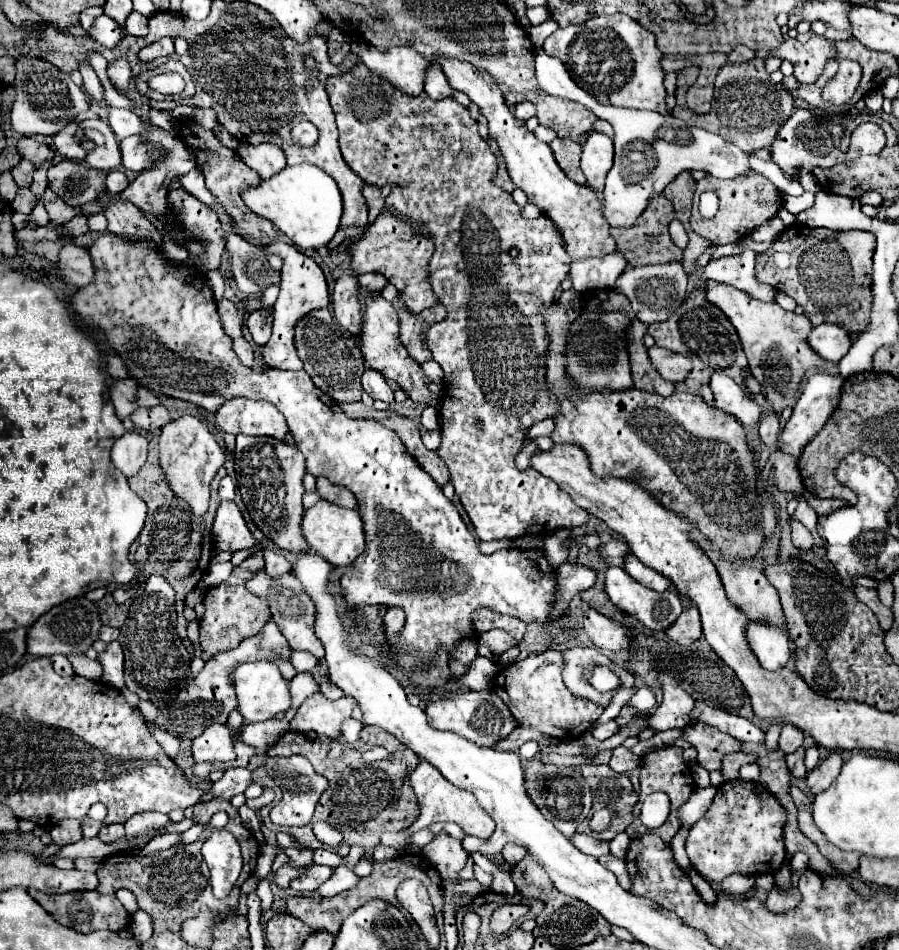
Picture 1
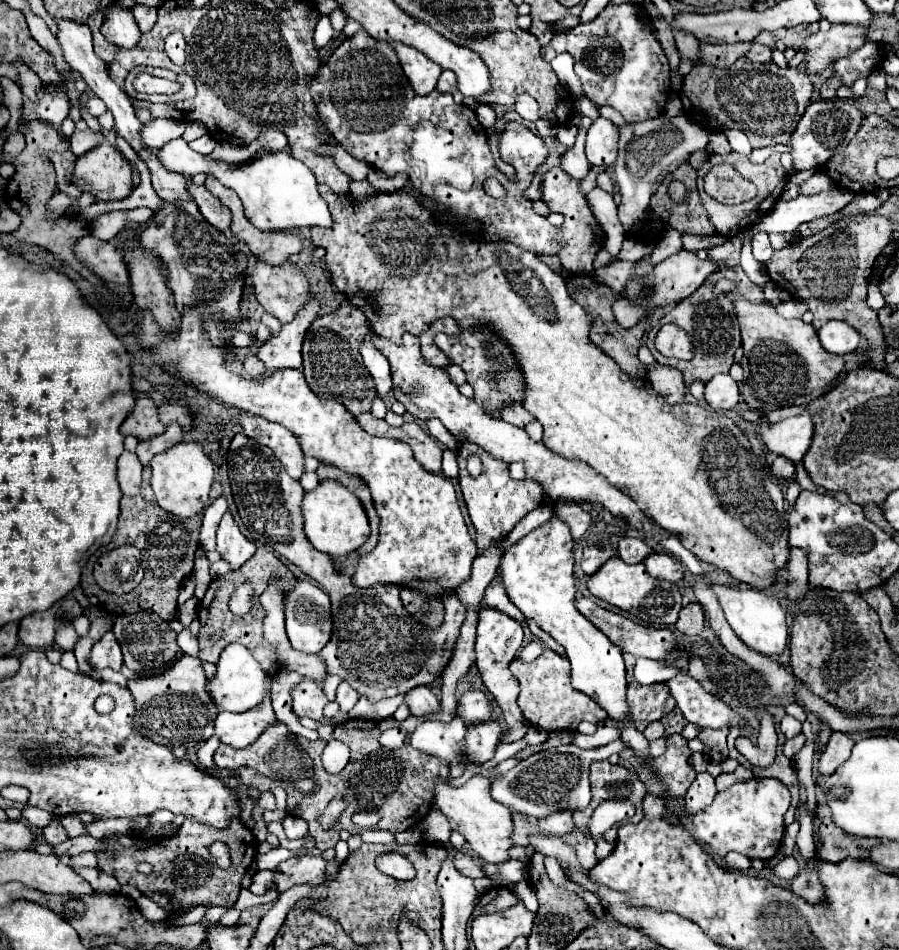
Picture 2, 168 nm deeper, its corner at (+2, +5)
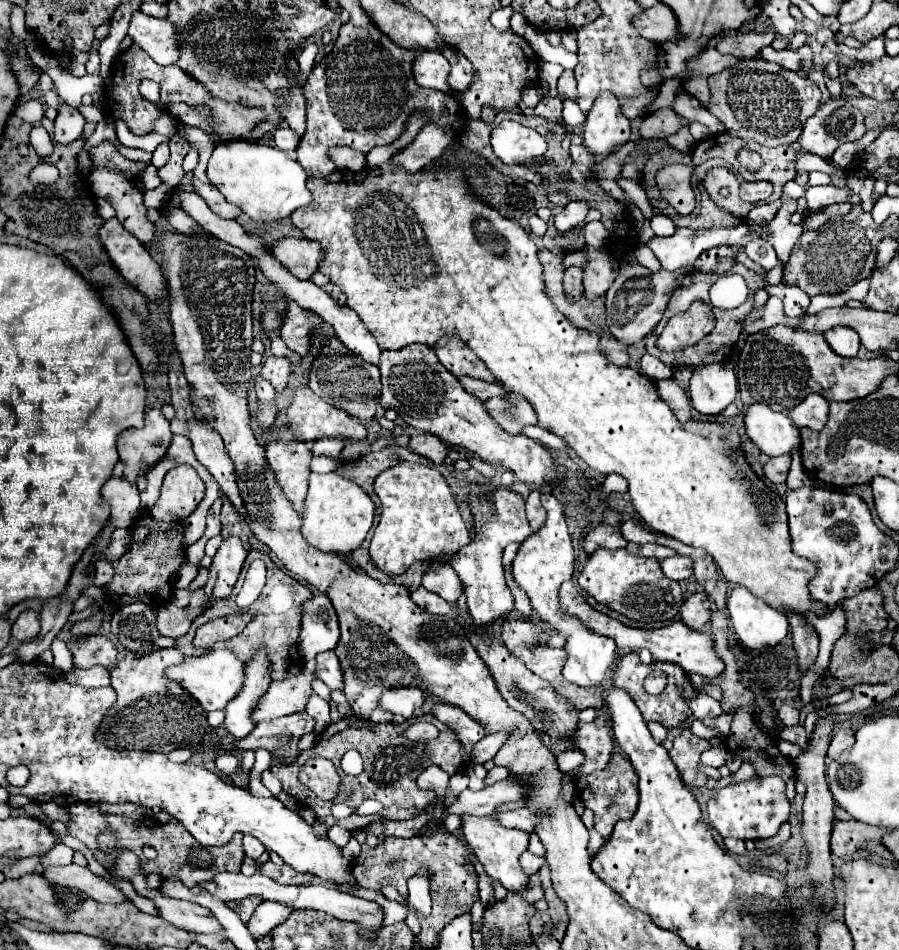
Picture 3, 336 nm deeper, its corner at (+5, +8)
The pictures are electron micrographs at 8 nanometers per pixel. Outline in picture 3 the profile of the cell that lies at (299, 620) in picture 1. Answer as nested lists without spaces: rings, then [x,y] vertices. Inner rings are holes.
[[[316,594],[308,604],[304,604],[304,620],[300,628],[300,652],[304,658],[304,668],[314,672],[316,656],[326,650],[334,650],[340,640],[340,626],[330,600]]]

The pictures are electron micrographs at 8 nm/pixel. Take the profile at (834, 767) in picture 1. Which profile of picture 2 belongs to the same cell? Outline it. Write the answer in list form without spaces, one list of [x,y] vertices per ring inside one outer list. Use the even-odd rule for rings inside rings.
[[[833,733],[825,745],[825,749],[817,755],[817,771],[819,775],[831,775],[835,769],[845,763],[851,755],[853,739],[845,733]]]

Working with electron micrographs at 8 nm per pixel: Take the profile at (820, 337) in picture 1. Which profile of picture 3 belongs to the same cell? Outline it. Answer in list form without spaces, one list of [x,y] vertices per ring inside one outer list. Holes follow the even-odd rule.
[[[846,326],[832,328],[830,332],[824,334],[824,338],[826,338],[826,342],[830,344],[830,348],[832,348],[838,356],[854,358],[854,356],[858,354],[860,338],[858,338],[858,334],[856,334],[852,328],[846,328]]]

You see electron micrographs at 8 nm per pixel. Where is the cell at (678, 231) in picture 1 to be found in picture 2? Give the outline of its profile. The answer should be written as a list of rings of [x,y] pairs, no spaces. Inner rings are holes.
[[[667,227],[665,229],[665,235],[663,235],[663,241],[657,243],[657,247],[653,249],[651,257],[653,257],[653,263],[659,263],[661,259],[667,259],[669,255],[681,251],[683,245],[681,245],[681,233],[673,227]]]

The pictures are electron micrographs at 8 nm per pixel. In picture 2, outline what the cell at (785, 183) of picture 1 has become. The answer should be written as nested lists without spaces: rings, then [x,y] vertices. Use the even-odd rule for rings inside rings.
[[[726,129],[726,133],[724,134],[726,135],[733,151],[747,157],[751,155],[753,147],[751,147],[748,137],[743,133],[743,131],[737,129]]]

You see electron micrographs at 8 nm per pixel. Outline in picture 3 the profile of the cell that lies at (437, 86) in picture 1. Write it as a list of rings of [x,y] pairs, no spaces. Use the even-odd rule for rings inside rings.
[[[446,48],[442,50],[442,54],[450,60],[452,64],[452,70],[450,70],[450,76],[448,76],[448,84],[454,92],[466,92],[470,88],[470,84],[474,82],[474,66],[472,62],[462,56],[462,52],[458,50],[452,50],[452,48]]]

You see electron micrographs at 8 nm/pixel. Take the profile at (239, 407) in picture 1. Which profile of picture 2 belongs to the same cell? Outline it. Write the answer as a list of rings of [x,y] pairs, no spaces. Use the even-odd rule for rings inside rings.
[[[241,413],[235,421],[241,425],[247,437],[271,447],[293,479],[299,479],[303,475],[305,457],[301,453],[301,447],[295,435],[289,429],[281,427],[275,421],[267,421],[259,415],[253,415],[253,413]]]

